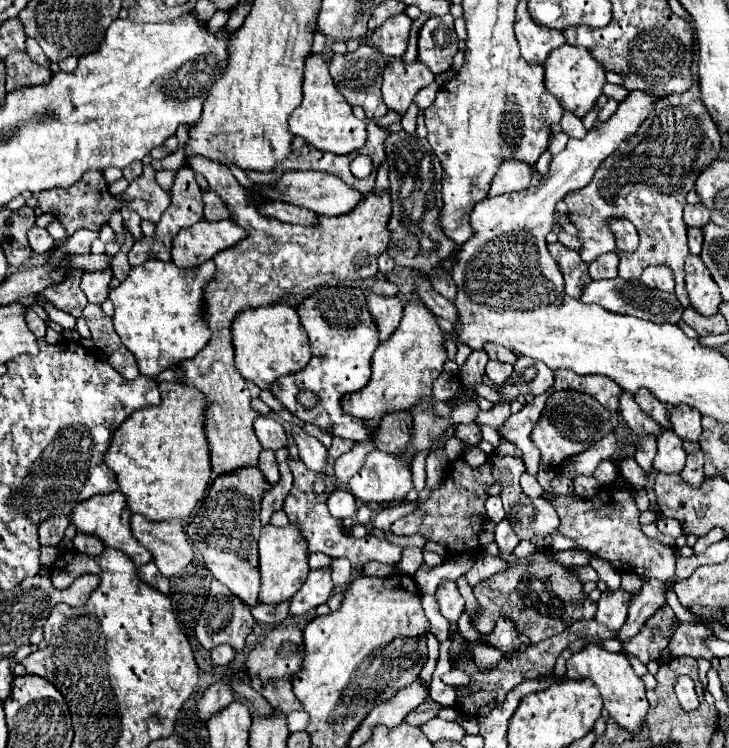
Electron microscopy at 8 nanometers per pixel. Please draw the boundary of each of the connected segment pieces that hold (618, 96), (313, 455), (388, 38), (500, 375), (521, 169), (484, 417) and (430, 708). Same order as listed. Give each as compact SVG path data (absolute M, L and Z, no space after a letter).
M605 84L603 86L603 94L607 96L607 98L613 98L613 100L625 100L625 96L627 96L627 90L625 88L621 88L621 86L617 86L617 84Z
M289 426L289 434L299 448L299 458L303 460L303 464L311 470L321 472L325 468L325 462L327 462L327 448L299 426Z
M397 14L385 20L377 30L373 30L371 40L375 48L391 58L401 58L407 50L411 32L411 18L407 14Z
M489 360L487 362L487 376L491 382L495 384L505 384L505 380L511 376L511 364L503 364L497 360Z
M517 158L505 160L505 164L501 164L501 168L493 178L489 196L501 196L507 192L529 188L533 180L533 172L535 168L531 164L525 164L523 160L517 160Z
M495 404L489 412L479 412L475 422L477 424L487 424L487 426L497 430L507 418L509 418L509 404Z
M425 702L425 704L417 706L417 708L405 718L405 722L409 722L411 726L421 726L421 724L425 724L427 720L439 716L441 708L443 708L443 704L439 704L439 702Z

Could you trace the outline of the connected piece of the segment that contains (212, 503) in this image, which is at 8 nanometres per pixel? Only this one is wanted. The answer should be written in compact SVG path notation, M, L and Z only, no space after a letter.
M243 468L229 476L217 476L211 484L207 498L199 506L197 516L187 526L189 538L195 542L197 550L205 558L205 566L211 576L225 584L233 596L237 596L249 608L259 604L259 586L261 576L257 572L257 540L261 532L259 510L261 500L269 484L263 480L257 468Z

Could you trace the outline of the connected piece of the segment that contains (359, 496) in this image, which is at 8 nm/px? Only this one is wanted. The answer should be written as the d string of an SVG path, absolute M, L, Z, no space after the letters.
M369 452L357 476L349 480L349 492L361 504L381 504L405 496L413 488L411 470L393 454Z

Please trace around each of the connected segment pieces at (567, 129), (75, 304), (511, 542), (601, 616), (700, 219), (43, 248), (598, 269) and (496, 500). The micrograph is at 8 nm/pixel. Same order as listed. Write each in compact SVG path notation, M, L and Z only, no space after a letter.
M563 112L559 124L561 124L561 130L563 130L567 136L571 136L571 138L583 138L583 136L587 134L587 130L585 130L583 124L581 124L581 120L579 120L577 116L573 116L571 112Z
M69 272L69 276L65 276L65 280L61 280L61 284L45 288L45 292L39 292L37 298L49 300L49 304L57 306L57 310L69 312L73 318L79 318L83 308L89 304L85 294L79 288L81 276L83 276L83 272Z
M503 520L501 524L497 524L497 528L495 528L495 542L497 542L499 550L505 552L505 554L511 554L511 550L519 544L517 534L513 532L513 528L509 528L509 520Z
M625 590L603 592L597 602L595 620L605 624L609 630L621 630L627 618L627 608L631 602L631 594Z
M685 204L683 220L687 226L701 228L709 222L709 210L703 204Z
M35 226L29 230L29 244L31 244L33 252L49 252L49 250L53 250L53 238L45 230L39 230L35 234Z
M615 252L603 254L599 256L595 262L589 264L589 274L591 278L615 278L617 276L617 262L619 258L615 256Z
M489 496L489 500L485 500L485 508L487 508L487 518L493 520L495 524L505 518L505 512L503 512L499 496Z

